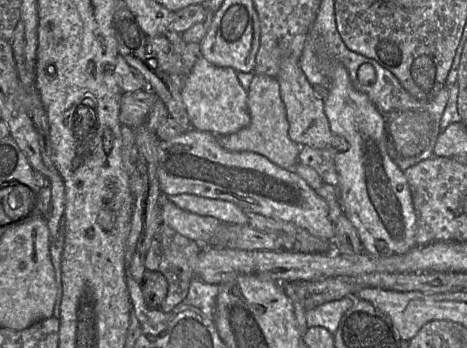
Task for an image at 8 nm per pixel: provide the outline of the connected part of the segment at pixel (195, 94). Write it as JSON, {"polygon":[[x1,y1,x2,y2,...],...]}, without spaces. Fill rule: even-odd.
{"polygon":[[200,57,181,87,191,127,214,135,228,135,238,132,250,123,247,91,241,86,236,71,218,67]]}

